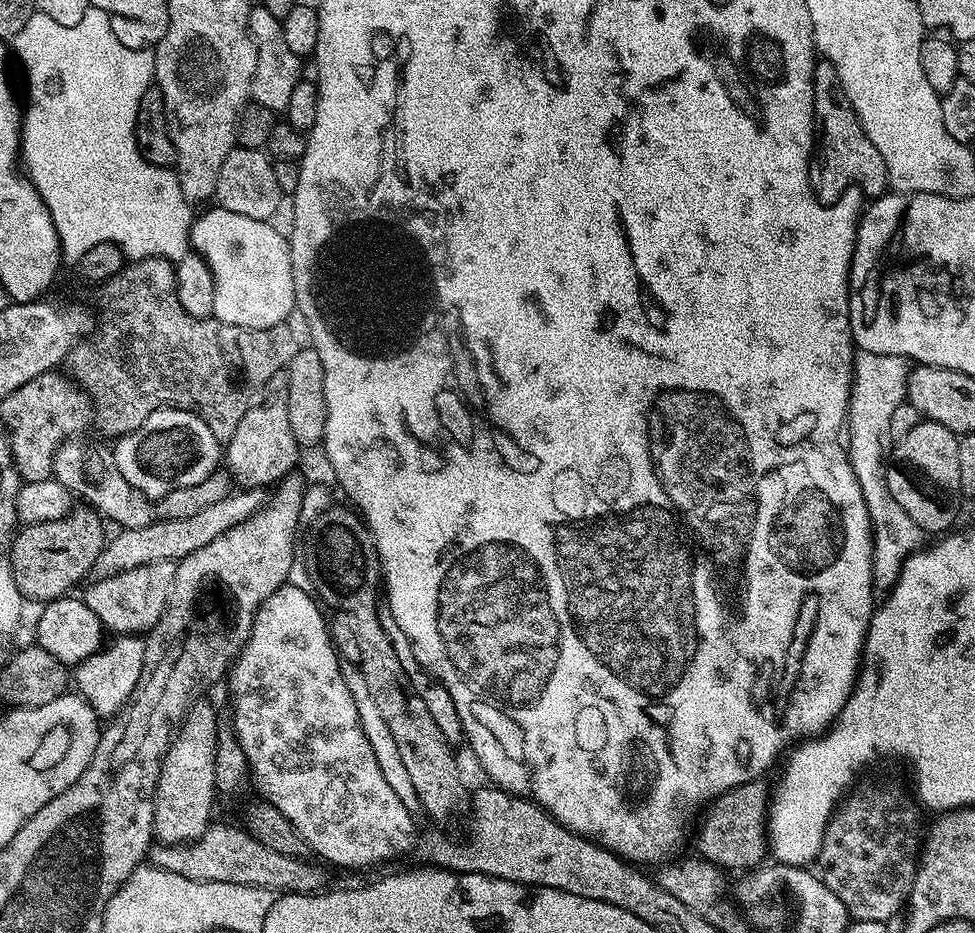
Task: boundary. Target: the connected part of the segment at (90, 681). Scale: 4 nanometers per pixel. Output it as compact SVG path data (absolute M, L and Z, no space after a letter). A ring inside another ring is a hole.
M120 634L109 639L90 658L86 658L74 668L74 688L83 696L97 716L111 718L117 716L126 706L130 694L134 694L134 686L138 686L138 678L142 678L142 658L146 658L144 640L136 634Z

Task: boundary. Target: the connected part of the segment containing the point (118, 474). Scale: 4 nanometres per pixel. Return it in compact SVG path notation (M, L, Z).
M73 438L65 440L58 451L54 454L52 463L52 474L55 480L62 486L66 486L73 497L85 500L89 509L95 510L105 521L113 520L117 529L121 528L141 528L150 526L154 519L154 504L149 497L142 494L142 490L134 490L126 478L122 478L122 470L118 470L116 453L111 447L104 444L95 444L88 438Z

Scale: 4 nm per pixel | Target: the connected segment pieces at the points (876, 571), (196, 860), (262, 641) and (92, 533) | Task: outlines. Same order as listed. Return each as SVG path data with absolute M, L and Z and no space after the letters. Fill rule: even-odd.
M857 351L852 357L852 397L848 403L846 421L846 451L854 478L858 478L858 486L862 486L862 498L866 498L866 510L874 529L872 583L877 589L883 590L895 586L904 559L917 551L926 540L926 534L914 522L914 518L910 518L910 514L906 514L906 510L894 502L894 494L890 494L890 486L884 477L890 417L900 404L905 403L909 371L909 361L903 356Z
M213 823L191 844L160 844L150 852L153 865L202 882L232 882L253 884L289 892L318 892L325 887L329 869L323 863L311 864L311 859L287 856L258 842L243 827Z
M290 582L274 590L274 594L270 594L270 598L262 602L262 606L256 611L248 641L226 677L226 685L228 684L229 690L232 691L230 727L236 734L238 746L242 746L242 754L246 754L251 779L254 784L256 780L261 795L289 820L294 830L307 842L309 849L321 856L317 856L321 861L329 865L338 864L342 868L372 868L375 864L384 864L387 860L411 850L412 843L416 840L416 824L412 821L414 813L406 810L406 806L402 806L401 800L395 796L394 790L388 785L378 766L378 758L374 758L374 750L370 750L370 738L366 738L362 722L358 718L358 706L354 706L350 690L346 690L346 678L340 669L342 661L336 647L332 645L332 636L328 633L328 620L320 613L319 607L321 608L321 605L317 597L307 587L299 588Z
M73 510L60 520L30 524L21 527L15 533L14 539L11 541L13 544L10 563L14 570L14 582L18 582L18 590L24 595L25 601L40 600L39 602L47 602L56 600L59 596L67 596L73 591L72 587L84 575L87 577L91 573L94 566L94 558L98 558L98 554L104 549L106 543L106 535L104 536L103 528L105 525L95 511L83 511Z

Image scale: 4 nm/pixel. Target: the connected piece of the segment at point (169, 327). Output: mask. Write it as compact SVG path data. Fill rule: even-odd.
M151 256L149 260L137 260L129 263L119 274L107 281L102 290L109 296L108 305L104 308L104 317L101 320L99 317L92 335L88 339L80 341L72 349L66 361L66 370L91 400L94 416L98 421L98 428L100 424L101 430L106 435L112 436L111 438L119 438L138 430L138 426L142 426L144 419L151 412L157 412L159 408L185 408L187 412L194 412L201 416L210 425L212 433L216 437L230 437L234 434L234 430L238 430L238 422L242 418L242 414L246 414L248 405L253 403L254 397L263 389L264 384L270 382L270 378L274 378L274 374L285 371L294 358L294 354L298 354L302 347L299 334L291 328L291 323L288 322L278 326L266 326L265 328L243 328L242 326L224 324L215 318L199 320L193 316L188 316L186 310L182 310L182 306L176 297L176 269L173 261L164 260L161 256ZM116 404L120 407L120 412L112 412L115 410Z

